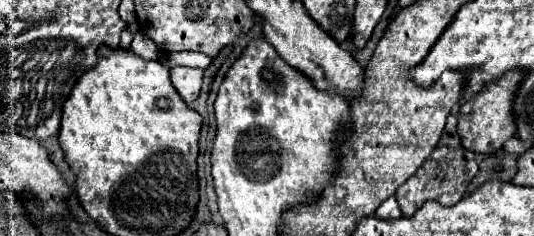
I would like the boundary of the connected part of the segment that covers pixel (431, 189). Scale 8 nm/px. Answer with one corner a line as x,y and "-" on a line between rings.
449,116
445,130
441,134
441,140
435,148
435,152
419,166
417,174
413,174
405,184
401,184
397,188
397,202
403,210
403,216
413,216
417,208
421,208
421,204
425,200
437,200
445,206
451,206
455,202
459,202
465,194
467,194
467,186
473,180
473,176
477,174
477,156
469,150
465,150
461,146
461,140
457,136
457,118

